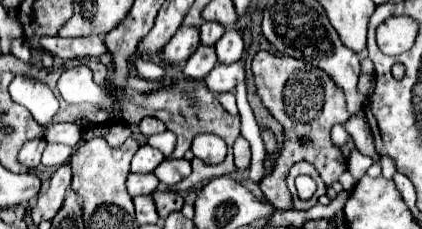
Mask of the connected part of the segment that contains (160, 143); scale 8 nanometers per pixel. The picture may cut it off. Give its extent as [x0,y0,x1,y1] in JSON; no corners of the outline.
[146,131,176,157]

